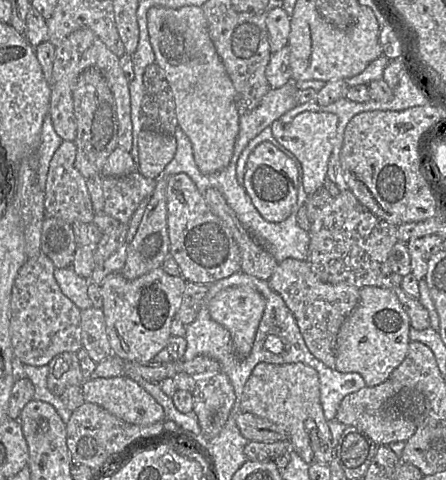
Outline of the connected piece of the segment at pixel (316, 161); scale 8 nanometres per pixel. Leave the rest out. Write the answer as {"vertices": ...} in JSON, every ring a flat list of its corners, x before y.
{"vertices":[[305,111,290,122,275,121,270,129,276,141,285,149,300,170,300,185,309,197,322,187,327,179,327,168,333,149,333,138,338,125,336,115,328,112]]}

